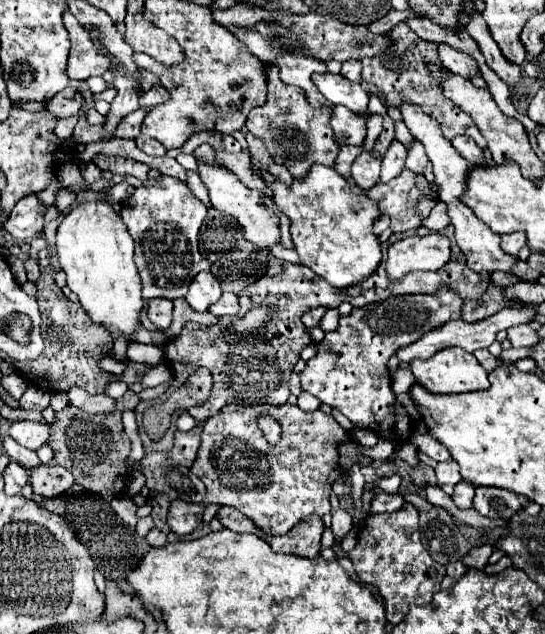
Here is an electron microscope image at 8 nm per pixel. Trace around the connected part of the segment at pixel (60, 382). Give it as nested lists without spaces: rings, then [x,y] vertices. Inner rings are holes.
[[[41,275],[37,279],[37,301],[41,311],[41,331],[45,349],[35,361],[17,363],[17,371],[21,371],[35,387],[47,391],[69,391],[71,385],[77,385],[89,393],[105,393],[107,383],[119,381],[117,375],[109,375],[97,367],[99,359],[113,347],[113,341],[105,333],[103,327],[95,325],[79,303],[71,303],[63,291],[55,285],[51,275]]]

